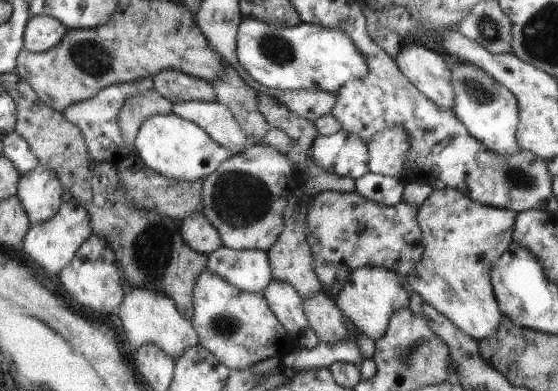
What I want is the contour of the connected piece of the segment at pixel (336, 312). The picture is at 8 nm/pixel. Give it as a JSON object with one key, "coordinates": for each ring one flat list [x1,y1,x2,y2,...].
{"coordinates":[[320,292,305,299,304,313,320,342,330,344,330,342,348,340,346,316,337,308,335,301,326,295]]}

